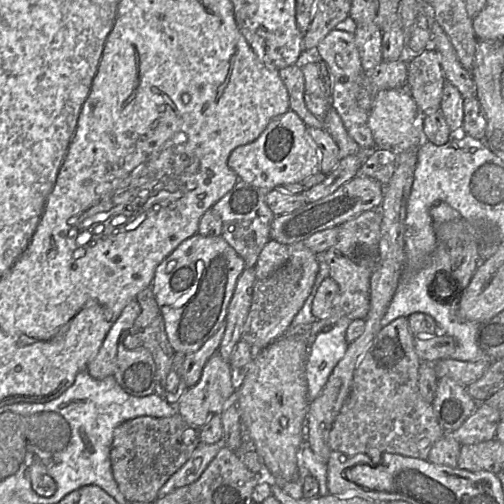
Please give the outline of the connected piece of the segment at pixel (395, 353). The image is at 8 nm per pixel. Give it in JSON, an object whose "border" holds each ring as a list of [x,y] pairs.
{"border":[[[399,317],[382,326],[371,346],[355,369],[352,386],[329,434],[332,451],[346,455],[381,454],[388,452],[426,460],[429,451],[445,433],[434,414],[431,403],[420,395],[418,371],[421,359],[415,350],[416,337],[410,330],[407,317]]]}

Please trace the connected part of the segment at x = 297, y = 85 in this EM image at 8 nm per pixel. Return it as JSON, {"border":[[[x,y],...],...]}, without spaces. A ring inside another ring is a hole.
{"border":[[[292,65],[278,70],[278,73],[288,91],[290,110],[294,111],[307,127],[324,128],[323,119],[314,116],[305,105],[305,83],[301,67]]]}

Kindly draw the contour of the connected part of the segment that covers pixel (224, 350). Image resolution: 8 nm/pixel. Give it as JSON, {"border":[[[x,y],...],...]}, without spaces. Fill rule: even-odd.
{"border":[[[254,267],[245,268],[237,280],[228,307],[225,333],[218,349],[220,356],[227,362],[230,362],[234,347],[241,340],[242,328],[251,307],[253,287],[256,281]]]}

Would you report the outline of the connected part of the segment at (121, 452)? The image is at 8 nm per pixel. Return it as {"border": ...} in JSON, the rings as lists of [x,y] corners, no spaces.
{"border":[[[177,412],[166,418],[140,416],[115,428],[110,450],[114,480],[129,502],[153,503],[160,488],[191,457],[200,444],[199,429],[190,426]]]}

